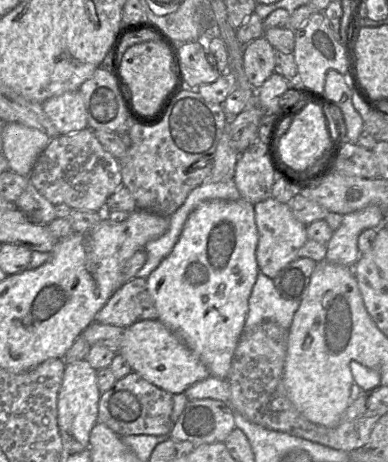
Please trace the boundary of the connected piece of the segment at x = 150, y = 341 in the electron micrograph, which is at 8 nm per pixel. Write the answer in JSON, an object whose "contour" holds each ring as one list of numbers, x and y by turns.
{"contour":[[138,319,124,328,118,347,113,350,124,357,133,372,171,394,184,393,197,381,210,376,197,355,158,319]]}

